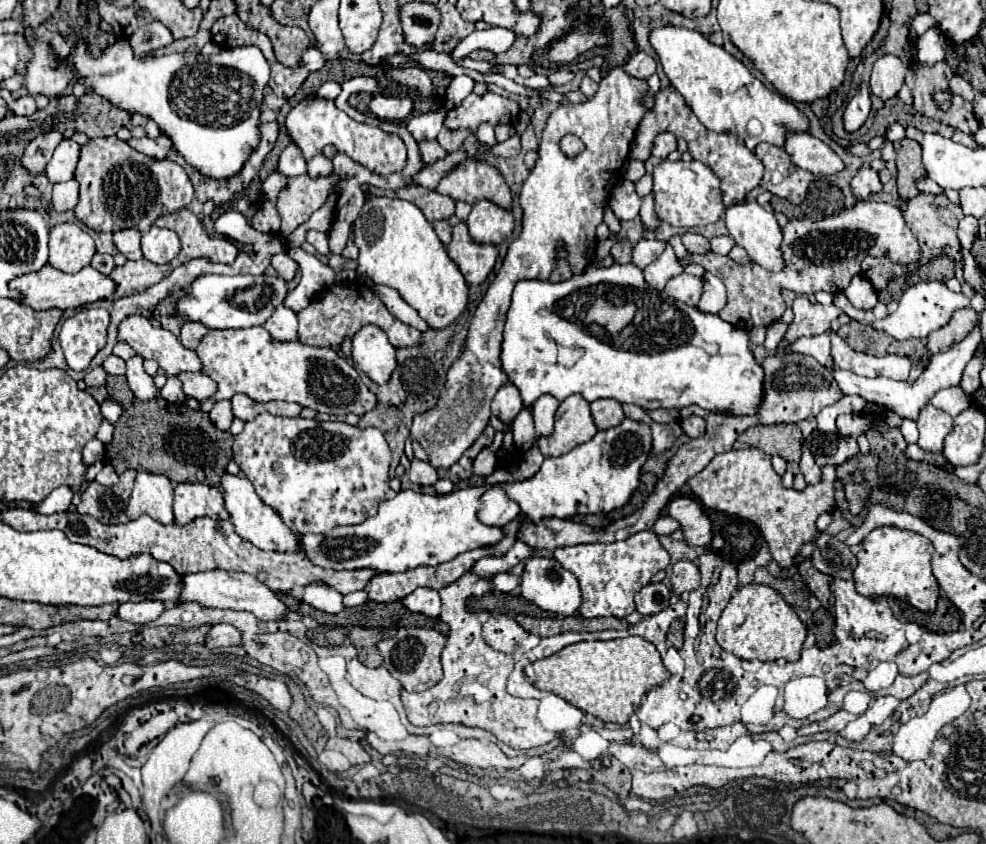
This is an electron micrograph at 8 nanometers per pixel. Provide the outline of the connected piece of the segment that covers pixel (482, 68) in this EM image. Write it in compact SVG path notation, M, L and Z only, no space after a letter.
M470 58L464 59L463 61L458 61L456 64L461 67L478 71L482 74L492 73L493 69L493 65L491 65L490 63L484 61L476 61Z

